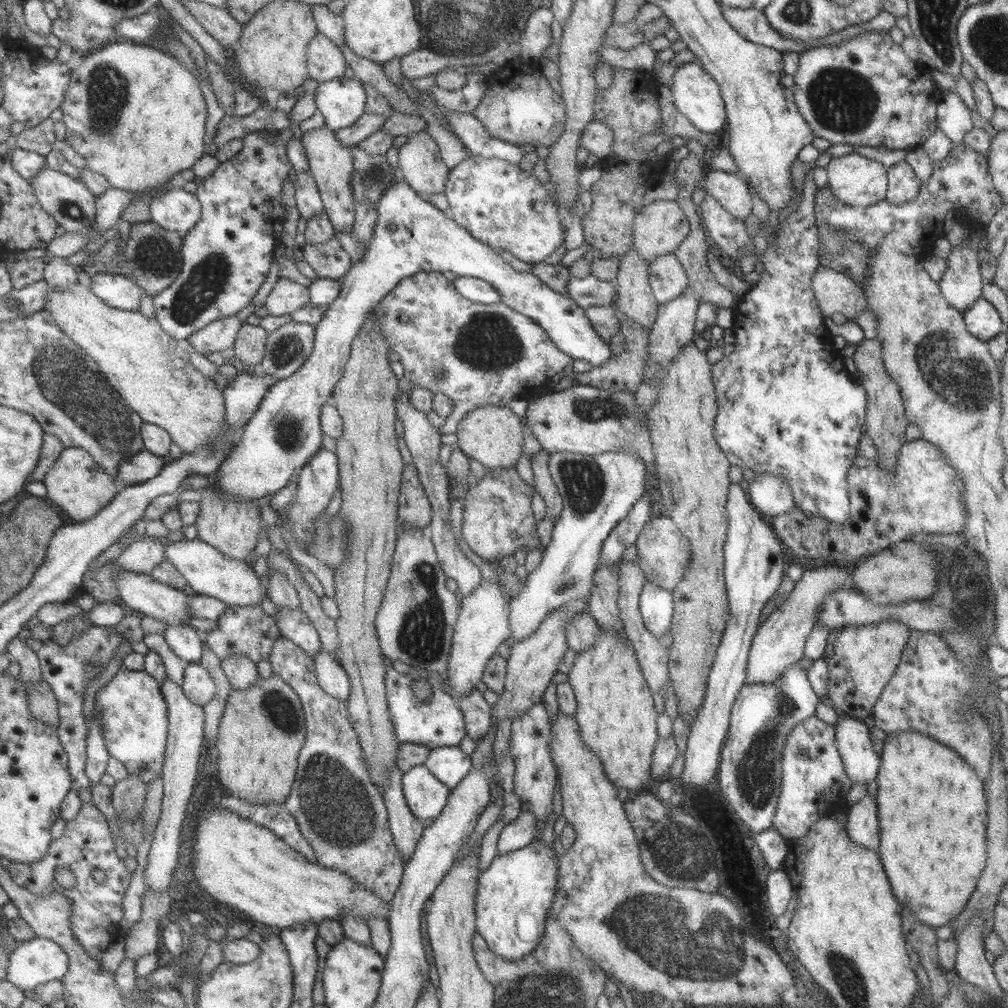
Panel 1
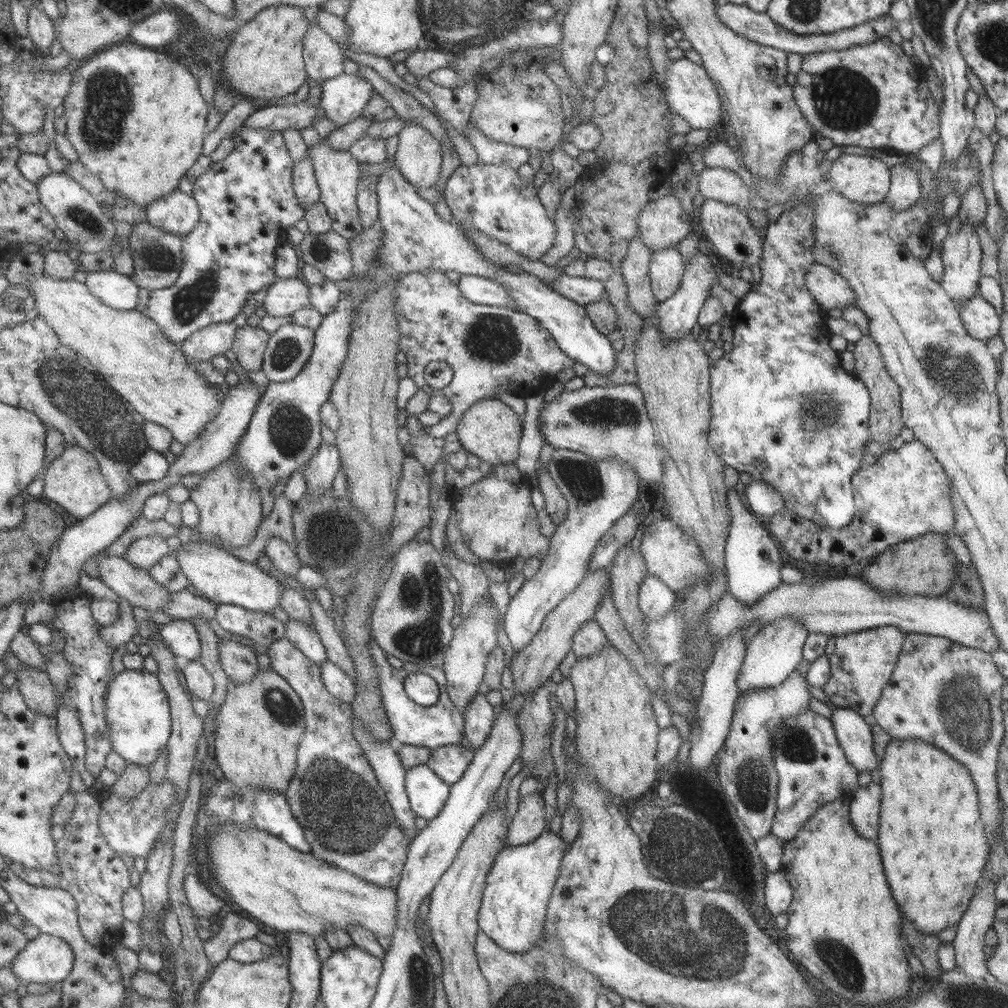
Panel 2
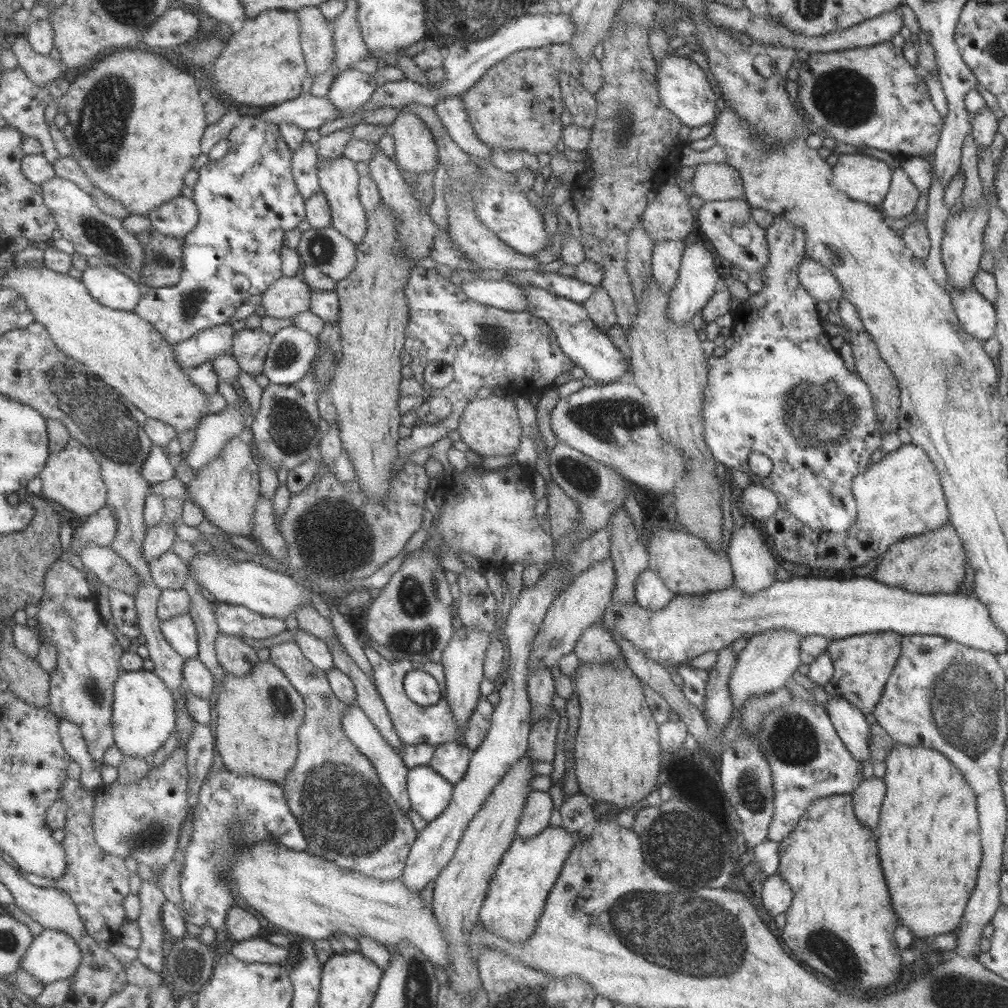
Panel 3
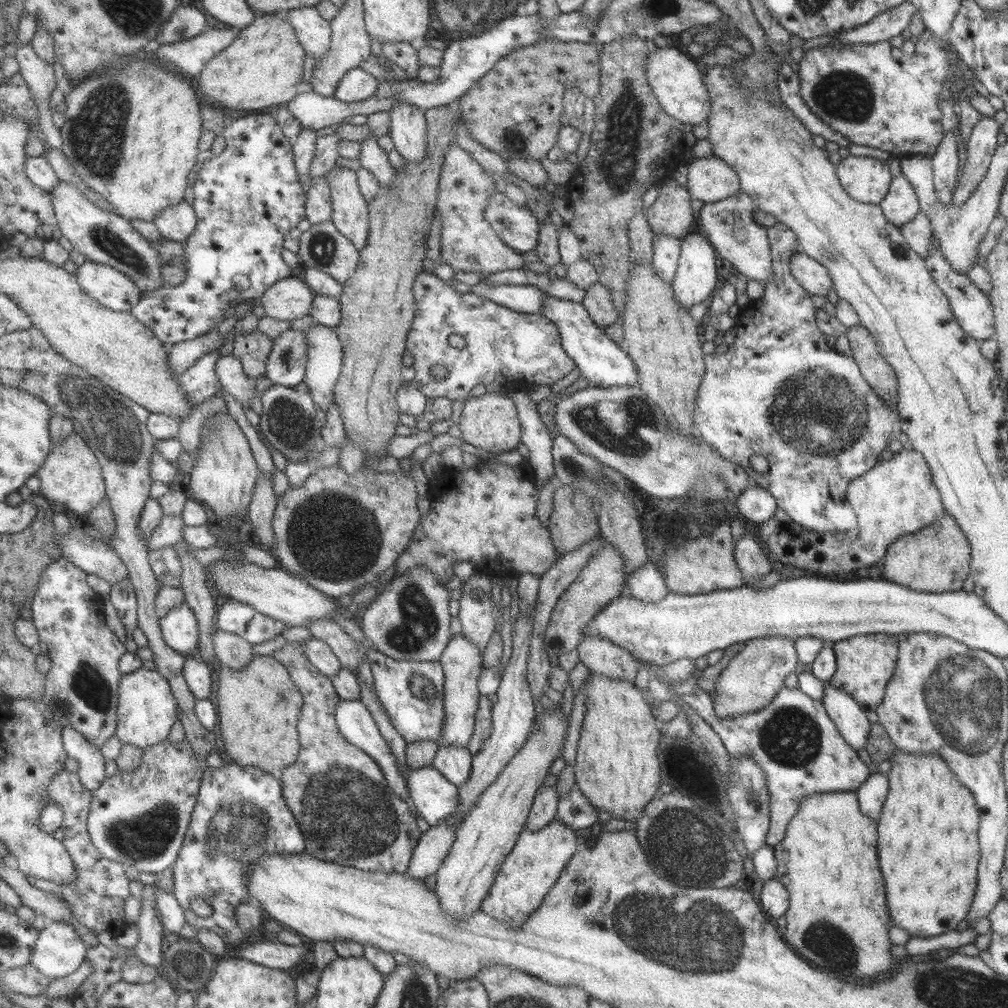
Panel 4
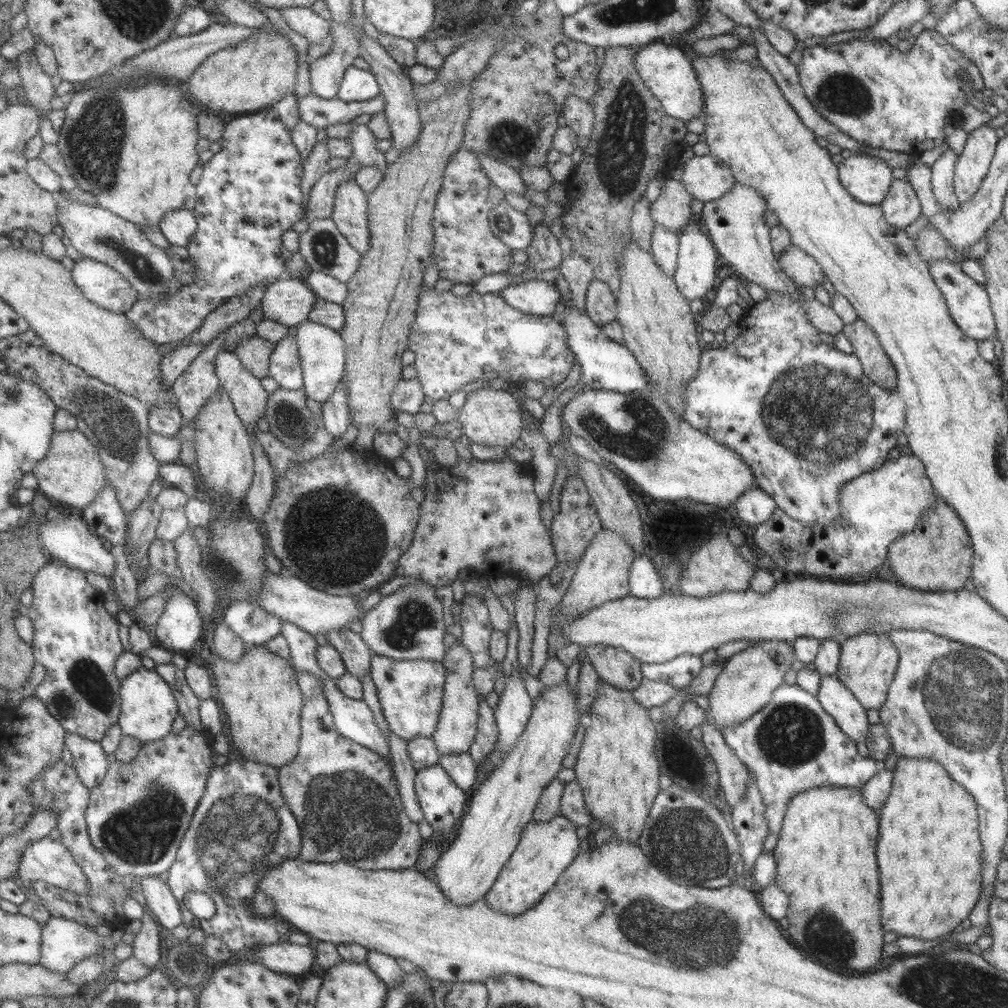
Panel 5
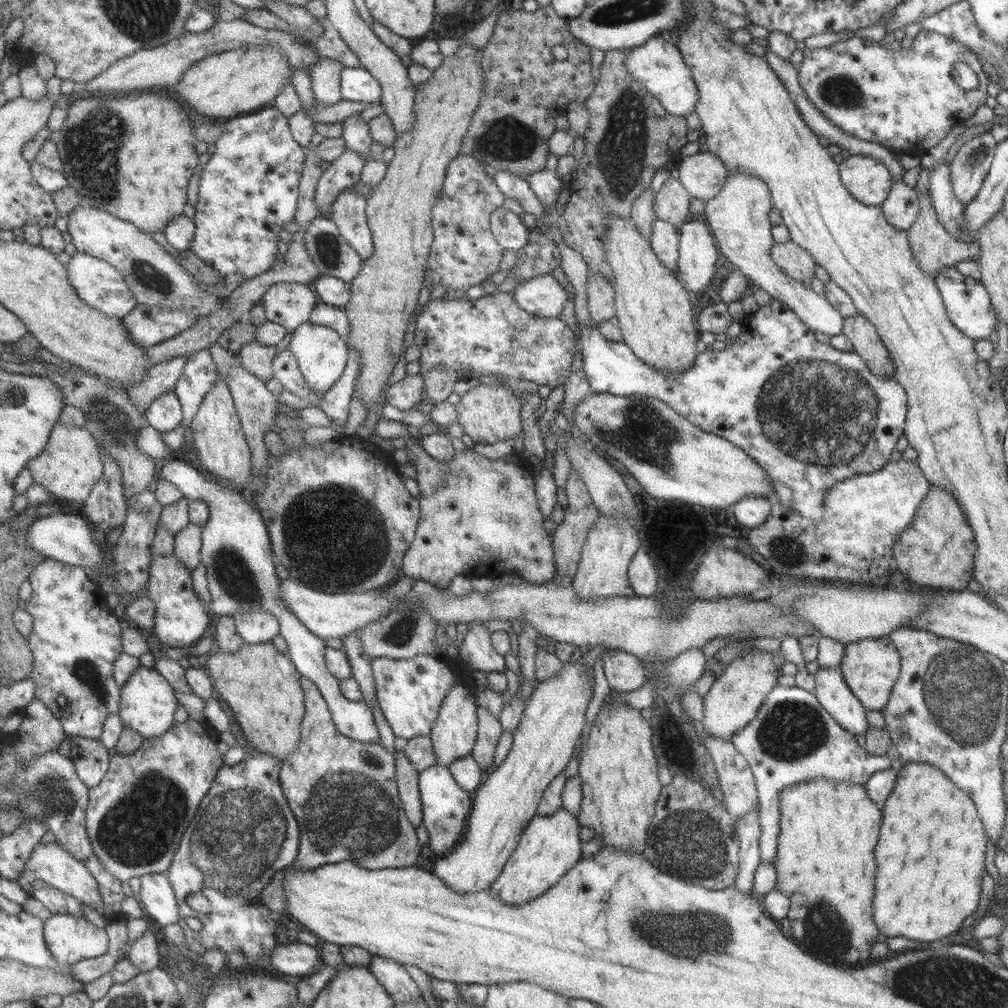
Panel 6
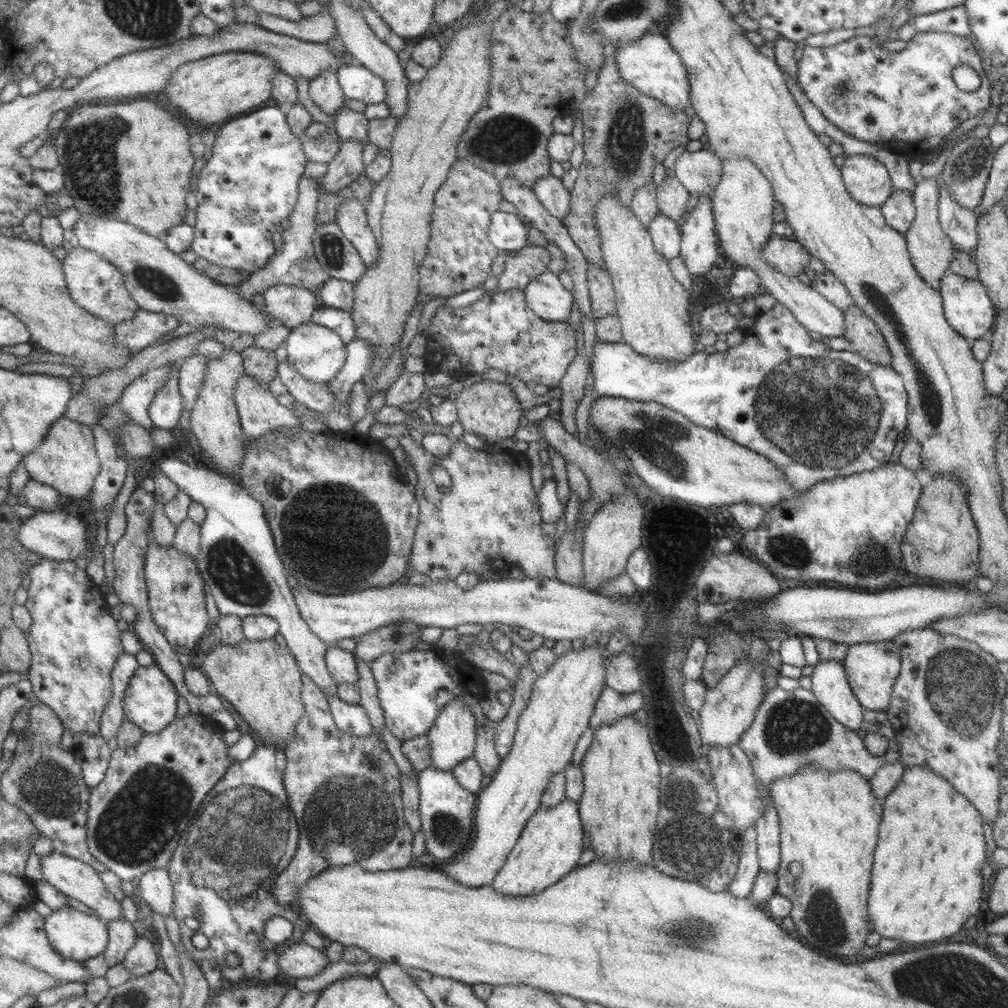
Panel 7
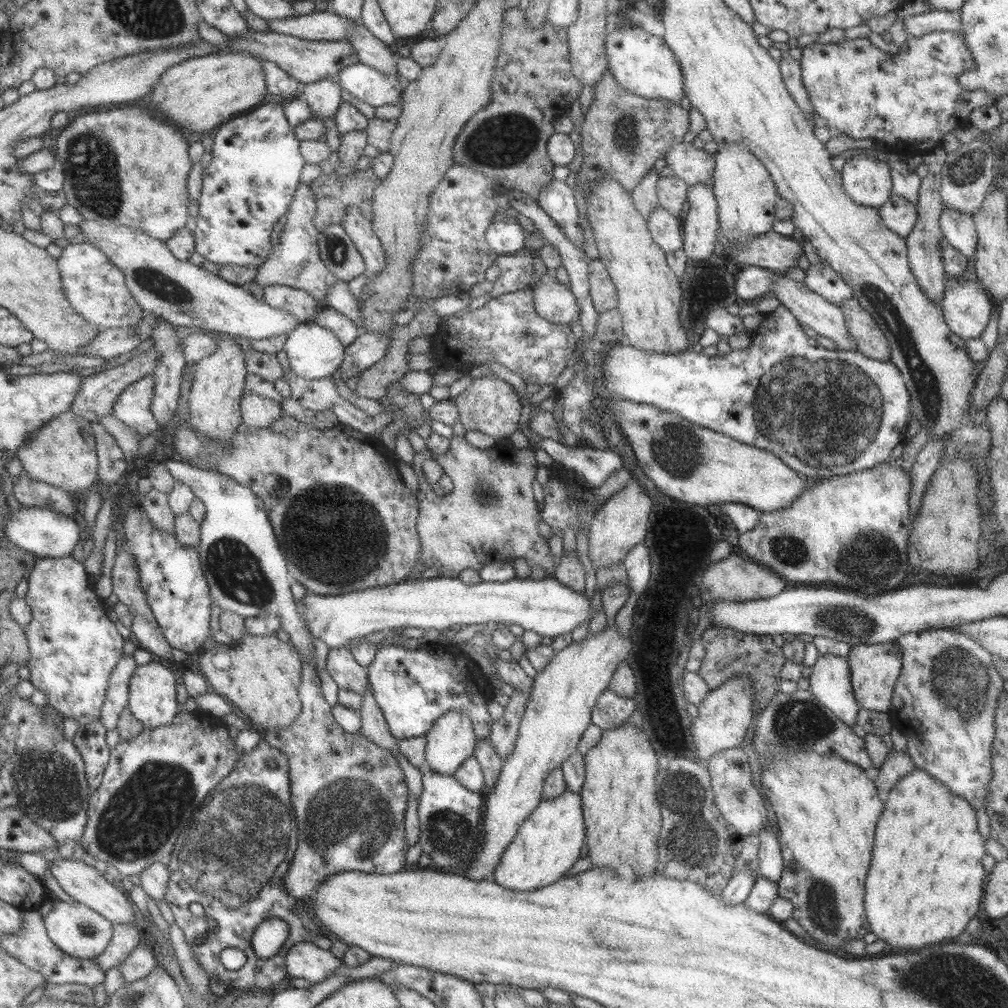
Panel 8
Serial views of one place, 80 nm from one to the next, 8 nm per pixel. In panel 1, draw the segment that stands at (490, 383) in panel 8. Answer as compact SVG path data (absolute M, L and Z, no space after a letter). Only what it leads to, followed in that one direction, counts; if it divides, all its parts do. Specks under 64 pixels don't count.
M483 405L471 410L457 423L454 432L458 438L456 446L467 458L473 458L490 471L515 468L522 455L524 443L524 421L515 416L509 406Z

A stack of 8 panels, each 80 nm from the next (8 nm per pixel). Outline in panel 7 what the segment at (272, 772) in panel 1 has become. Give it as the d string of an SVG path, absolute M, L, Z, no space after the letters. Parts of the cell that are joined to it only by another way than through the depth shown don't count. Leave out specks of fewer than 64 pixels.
M243 639L233 646L219 644L213 649L209 648L205 652L201 664L200 670L209 679L212 692L224 701L241 723L242 728L253 734L258 743L270 746L270 740L277 745L284 744L294 735L297 721L304 711L304 704L300 697L302 672L298 669L297 663L287 647L277 645L273 639Z

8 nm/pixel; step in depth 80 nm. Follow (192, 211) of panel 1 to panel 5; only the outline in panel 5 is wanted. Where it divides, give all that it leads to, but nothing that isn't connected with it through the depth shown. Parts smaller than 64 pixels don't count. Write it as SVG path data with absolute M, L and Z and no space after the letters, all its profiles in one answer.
M181 207L165 212L158 227L170 245L186 247L196 229L196 218L192 211Z

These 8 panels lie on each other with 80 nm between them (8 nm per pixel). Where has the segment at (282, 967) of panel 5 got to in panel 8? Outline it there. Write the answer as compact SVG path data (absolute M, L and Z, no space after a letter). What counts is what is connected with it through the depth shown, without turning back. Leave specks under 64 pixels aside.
M306 940L295 944L285 954L286 974L292 978L304 978L316 983L323 980L342 963L329 950L321 950Z

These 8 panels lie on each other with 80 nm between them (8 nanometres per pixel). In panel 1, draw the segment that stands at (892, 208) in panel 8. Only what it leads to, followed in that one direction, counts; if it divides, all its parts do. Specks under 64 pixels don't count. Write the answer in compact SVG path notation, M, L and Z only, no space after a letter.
M899 161L886 168L887 188L885 200L900 205L909 202L919 190L920 180L915 177L905 161Z

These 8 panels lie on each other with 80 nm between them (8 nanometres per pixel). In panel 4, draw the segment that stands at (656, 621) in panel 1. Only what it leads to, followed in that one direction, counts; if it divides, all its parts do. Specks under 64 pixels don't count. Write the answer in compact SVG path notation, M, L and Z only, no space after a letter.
M647 561L628 576L623 592L641 602L659 602L668 590L659 569Z

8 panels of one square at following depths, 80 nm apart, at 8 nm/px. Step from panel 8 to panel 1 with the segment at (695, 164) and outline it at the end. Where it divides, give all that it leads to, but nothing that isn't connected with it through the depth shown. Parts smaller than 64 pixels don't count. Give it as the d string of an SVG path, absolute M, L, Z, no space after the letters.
M709 169L700 186L735 219L744 220L751 214L751 194L745 179L735 173Z

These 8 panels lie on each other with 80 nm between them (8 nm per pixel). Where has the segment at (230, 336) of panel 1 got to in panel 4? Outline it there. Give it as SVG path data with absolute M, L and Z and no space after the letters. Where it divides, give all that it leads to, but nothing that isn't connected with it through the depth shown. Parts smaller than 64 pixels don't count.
M214 328L192 340L168 346L169 372L178 377L195 364L195 361L199 360L203 354L221 350L223 343L224 338L221 338L217 329Z

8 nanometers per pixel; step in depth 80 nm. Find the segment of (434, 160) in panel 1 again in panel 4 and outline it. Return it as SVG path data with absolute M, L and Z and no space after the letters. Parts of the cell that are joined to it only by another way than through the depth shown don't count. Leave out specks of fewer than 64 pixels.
M396 102L390 112L389 136L394 149L406 162L421 162L427 152L424 109Z

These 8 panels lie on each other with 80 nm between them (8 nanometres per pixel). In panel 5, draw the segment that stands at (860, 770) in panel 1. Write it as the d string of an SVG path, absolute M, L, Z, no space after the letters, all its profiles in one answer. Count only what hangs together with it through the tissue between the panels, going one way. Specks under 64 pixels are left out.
M836 675L821 676L817 700L822 709L829 714L839 730L849 740L859 742L868 735L870 722L866 709L853 696L853 693L837 680Z

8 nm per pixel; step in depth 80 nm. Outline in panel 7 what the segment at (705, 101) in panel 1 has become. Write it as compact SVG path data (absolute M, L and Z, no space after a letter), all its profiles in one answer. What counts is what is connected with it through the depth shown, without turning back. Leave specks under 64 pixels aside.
M648 31L641 38L626 42L623 46L615 46L612 50L615 52L616 65L622 80L634 89L657 99L675 113L683 111L689 104L687 70L664 35Z

